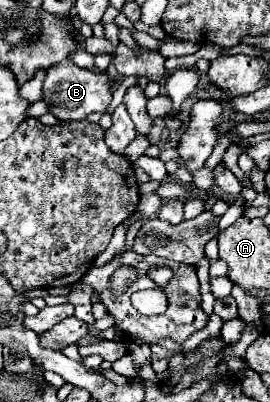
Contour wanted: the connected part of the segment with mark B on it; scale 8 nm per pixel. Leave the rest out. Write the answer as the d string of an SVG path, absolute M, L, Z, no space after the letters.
M71 60L53 64L47 68L47 78L43 82L43 100L51 104L49 112L57 116L61 122L85 120L91 112L105 112L111 102L109 80L105 74L95 74L91 70L79 68Z

